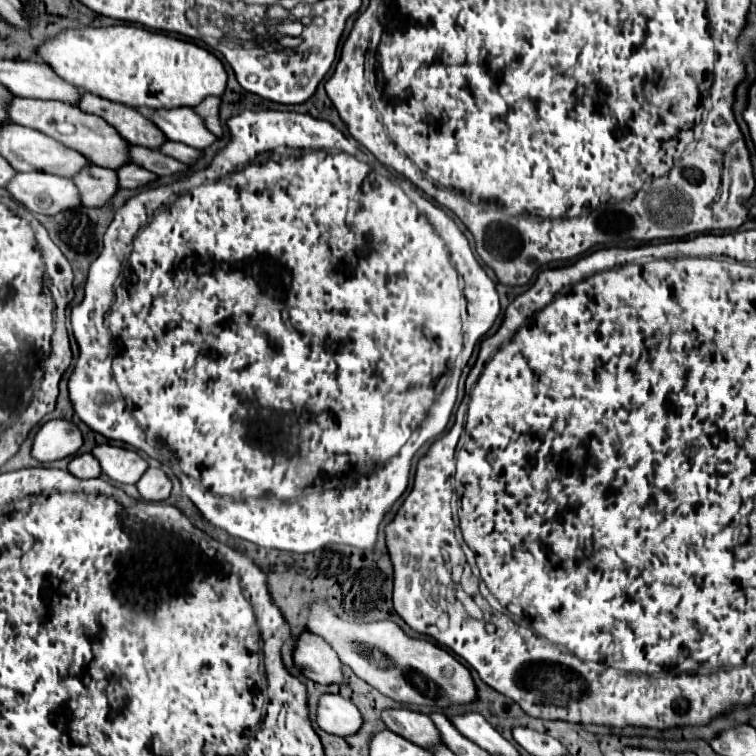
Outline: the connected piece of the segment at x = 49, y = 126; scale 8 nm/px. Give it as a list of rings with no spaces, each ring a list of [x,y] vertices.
[[[14,97],[10,107],[10,121],[42,131],[44,135],[50,135],[52,139],[58,139],[60,143],[64,143],[66,147],[72,147],[76,151],[80,151],[84,157],[88,157],[94,165],[98,167],[106,167],[106,169],[118,169],[126,163],[130,163],[130,143],[126,143],[118,131],[114,131],[114,127],[110,127],[102,117],[98,115],[90,115],[80,111],[78,107],[60,103],[60,101],[42,101],[42,99],[22,99],[22,97]]]

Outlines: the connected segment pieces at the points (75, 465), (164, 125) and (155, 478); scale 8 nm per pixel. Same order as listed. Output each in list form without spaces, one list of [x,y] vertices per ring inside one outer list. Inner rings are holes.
[[[84,453],[84,455],[76,455],[70,465],[68,471],[74,473],[78,479],[90,479],[90,477],[100,477],[102,469],[98,459],[94,459],[92,453]]]
[[[190,107],[158,109],[154,111],[152,121],[162,129],[162,133],[170,141],[180,141],[196,149],[206,149],[216,141],[216,137],[202,123],[200,115]]]
[[[148,469],[142,479],[136,483],[140,495],[146,501],[164,501],[168,499],[170,491],[172,491],[172,481],[168,479],[168,475],[162,469]]]

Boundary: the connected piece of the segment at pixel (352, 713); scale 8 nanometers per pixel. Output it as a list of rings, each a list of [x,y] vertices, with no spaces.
[[[340,695],[320,697],[320,705],[318,705],[320,729],[338,737],[348,737],[348,735],[356,735],[362,729],[362,723],[364,719],[352,701]]]

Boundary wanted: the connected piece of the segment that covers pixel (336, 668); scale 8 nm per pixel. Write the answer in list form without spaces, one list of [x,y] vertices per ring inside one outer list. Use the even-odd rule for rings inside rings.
[[[302,633],[294,661],[302,669],[302,673],[322,685],[344,685],[346,677],[342,673],[342,661],[338,659],[336,651],[314,633]]]

